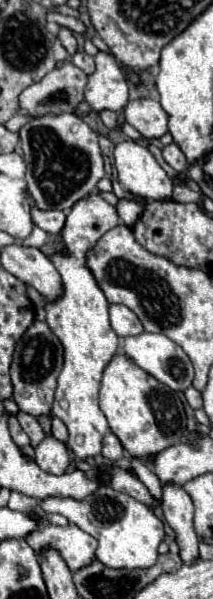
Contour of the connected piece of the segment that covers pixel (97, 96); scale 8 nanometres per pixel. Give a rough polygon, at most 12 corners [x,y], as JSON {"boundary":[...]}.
{"boundary":[[94,56],[84,98],[94,112],[120,112],[128,102],[122,64]]}

